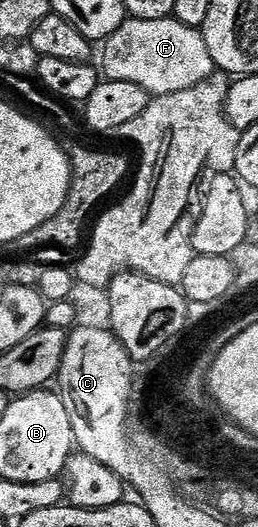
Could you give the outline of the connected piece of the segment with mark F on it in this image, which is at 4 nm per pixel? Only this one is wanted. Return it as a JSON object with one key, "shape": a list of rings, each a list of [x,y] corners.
{"shape":[[[126,18],[125,23],[119,30],[117,30],[113,36],[109,39],[104,40],[102,49],[99,51],[99,59],[101,55],[101,63],[99,62],[99,71],[102,76],[106,80],[111,82],[117,81],[127,81],[134,85],[139,85],[139,87],[146,91],[146,93],[150,97],[156,97],[159,95],[170,95],[171,93],[179,93],[183,89],[191,89],[191,85],[199,85],[203,82],[206,77],[211,74],[214,74],[215,68],[213,65],[213,58],[211,57],[211,53],[207,53],[207,45],[205,44],[205,39],[201,35],[200,30],[196,27],[188,27],[187,25],[183,25],[179,20],[172,19],[164,19],[163,21],[139,21],[138,19]]]}

